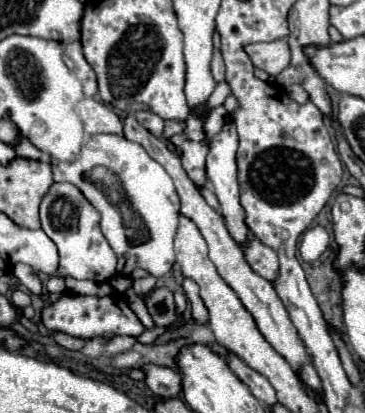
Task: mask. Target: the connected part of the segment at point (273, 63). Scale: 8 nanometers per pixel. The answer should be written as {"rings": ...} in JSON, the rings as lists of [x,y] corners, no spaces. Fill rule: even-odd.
{"rings":[[[285,41],[251,43],[245,45],[245,53],[251,57],[257,69],[263,69],[269,75],[279,75],[291,61],[291,51]]]}

